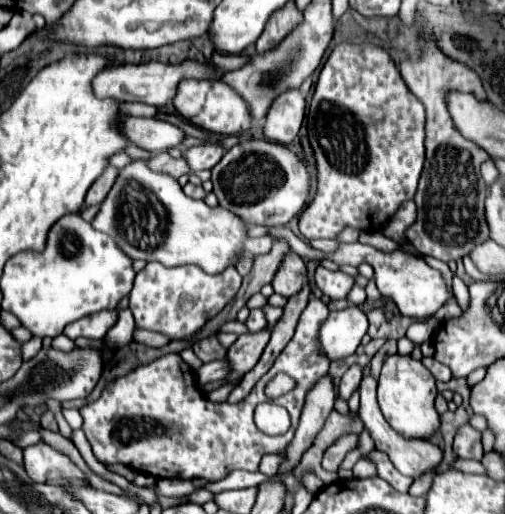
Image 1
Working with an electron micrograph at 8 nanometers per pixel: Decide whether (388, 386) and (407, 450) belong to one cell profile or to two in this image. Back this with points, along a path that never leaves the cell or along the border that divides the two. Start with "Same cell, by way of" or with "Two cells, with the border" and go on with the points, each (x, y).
Two cells, with the border (378, 381), (378, 404), (380, 405), (381, 413), (389, 422), (389, 425), (396, 429), (397, 433), (400, 433), (405, 439), (429, 440)

